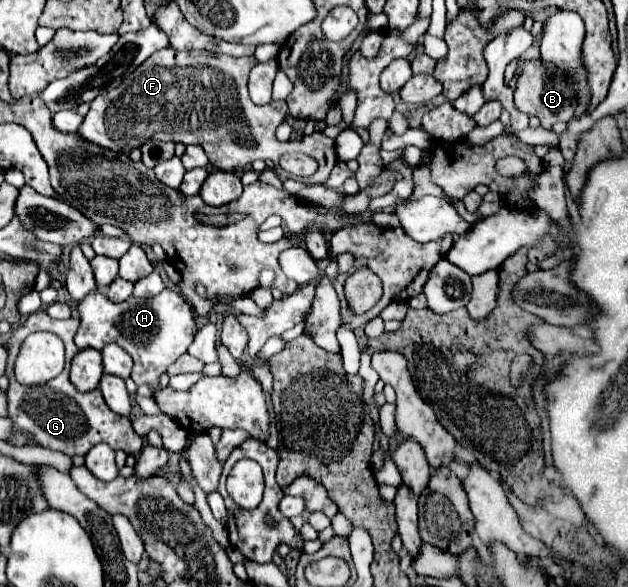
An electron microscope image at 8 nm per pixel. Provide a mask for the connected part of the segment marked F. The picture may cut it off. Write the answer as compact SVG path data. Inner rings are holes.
M164 48L140 64L134 74L130 74L128 84L124 80L118 88L92 100L80 134L88 142L114 152L128 152L156 136L182 144L200 144L210 164L218 170L246 168L260 158L272 160L280 178L284 178L284 170L280 170L278 158L286 152L300 150L314 156L320 164L316 176L304 178L302 182L306 186L324 186L336 162L334 140L326 138L322 132L312 132L302 140L280 142L274 132L286 116L286 102L272 100L266 106L258 106L250 100L246 82L254 62L254 56L234 58L206 50L180 52Z

